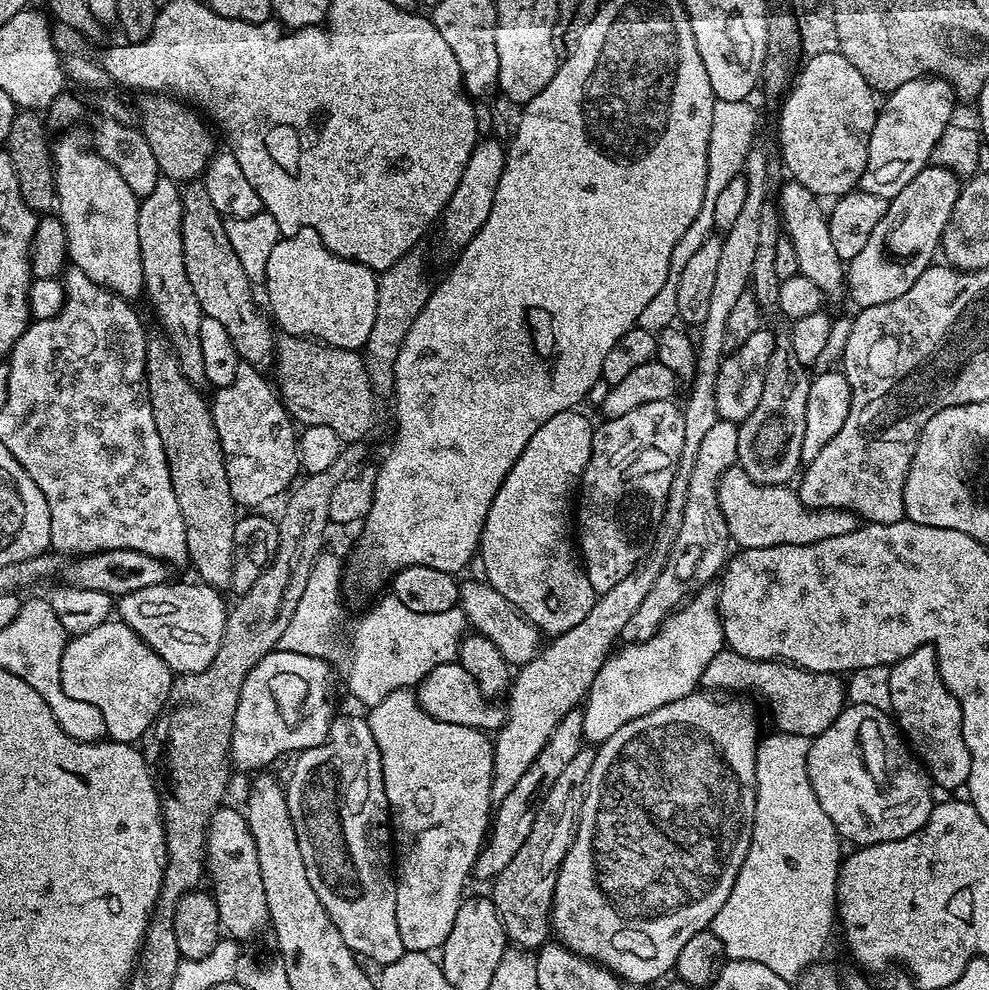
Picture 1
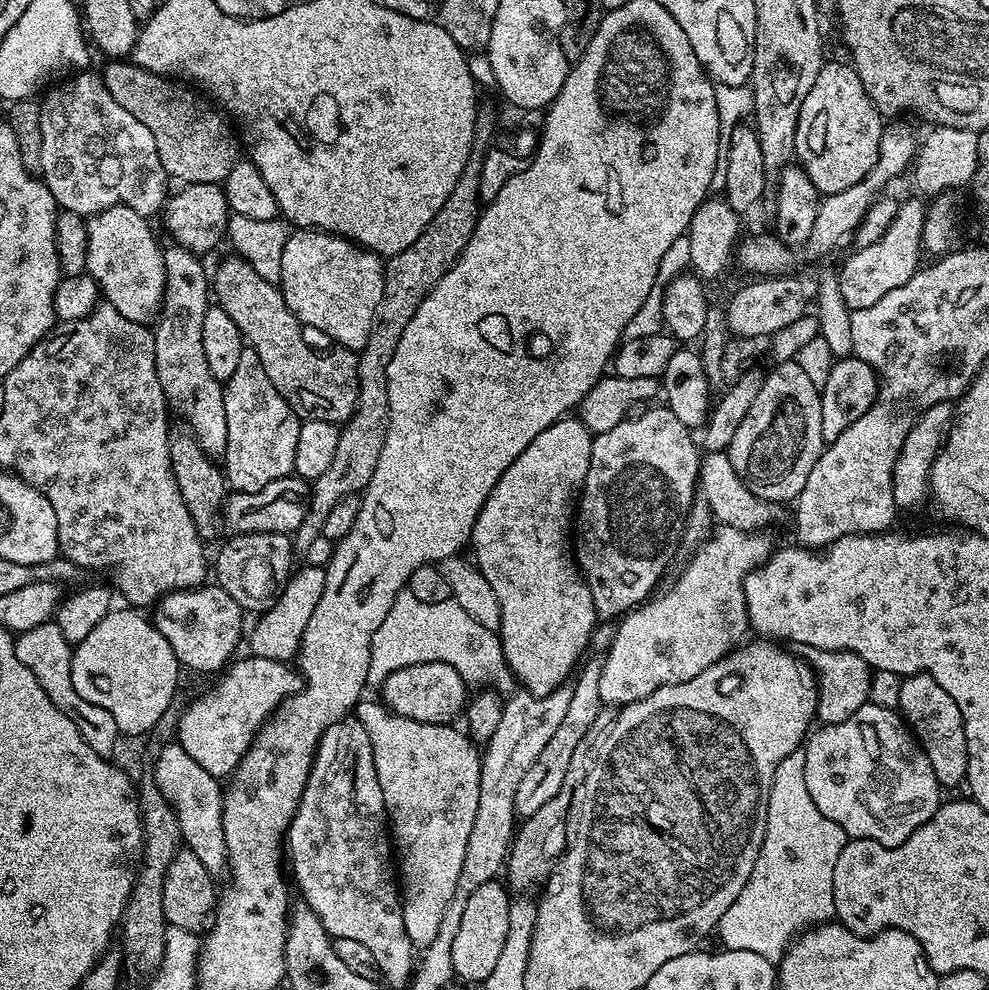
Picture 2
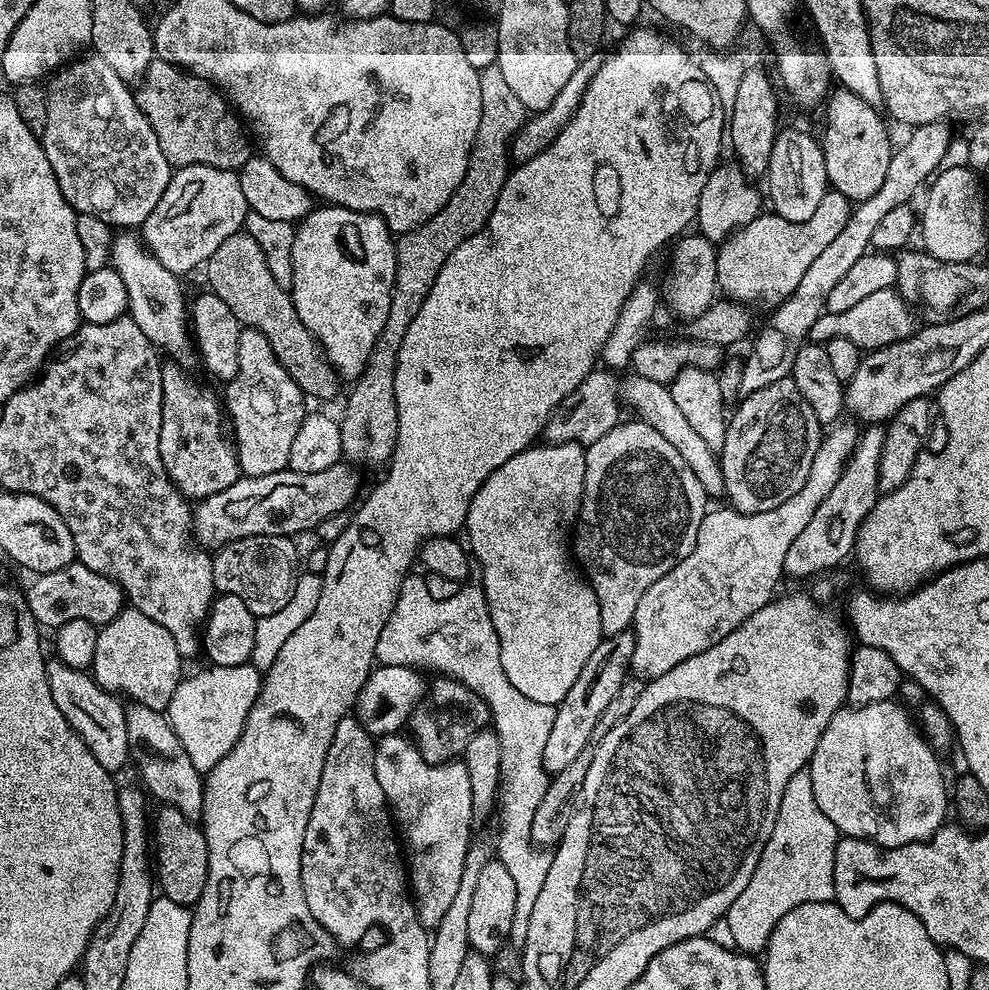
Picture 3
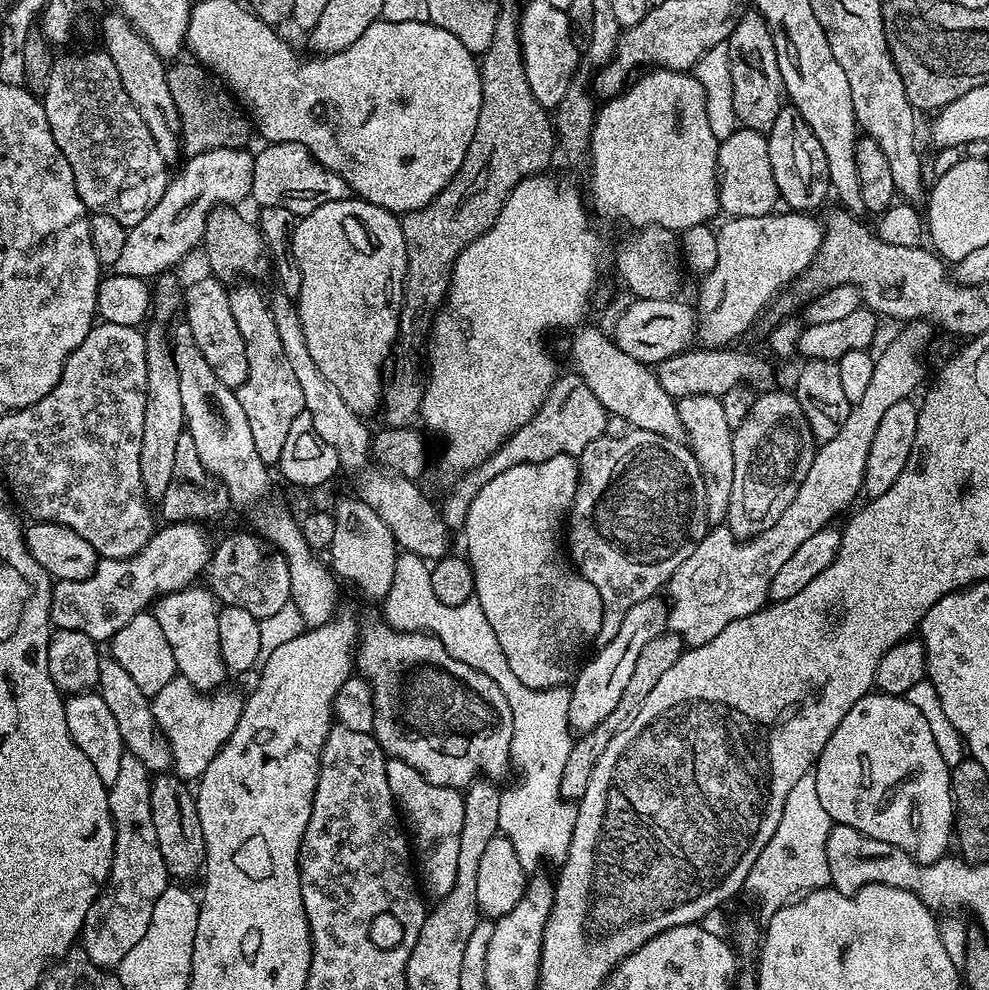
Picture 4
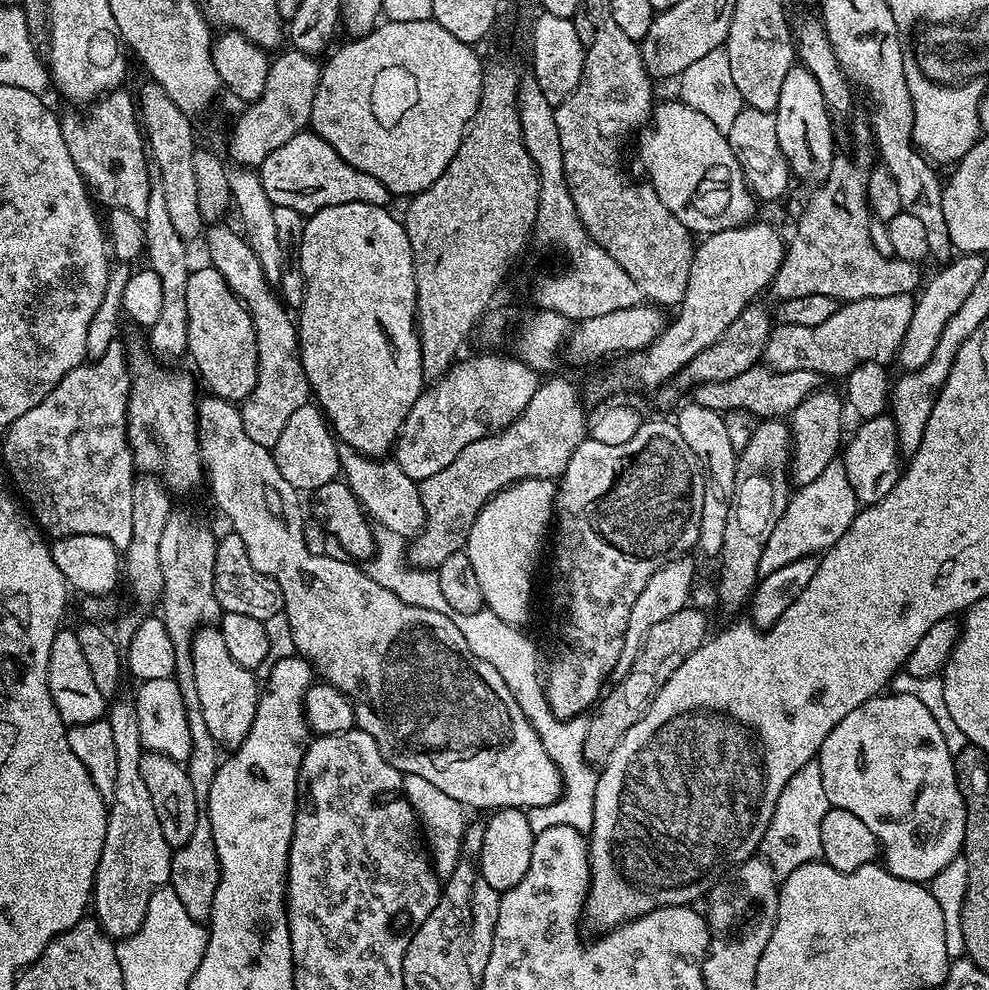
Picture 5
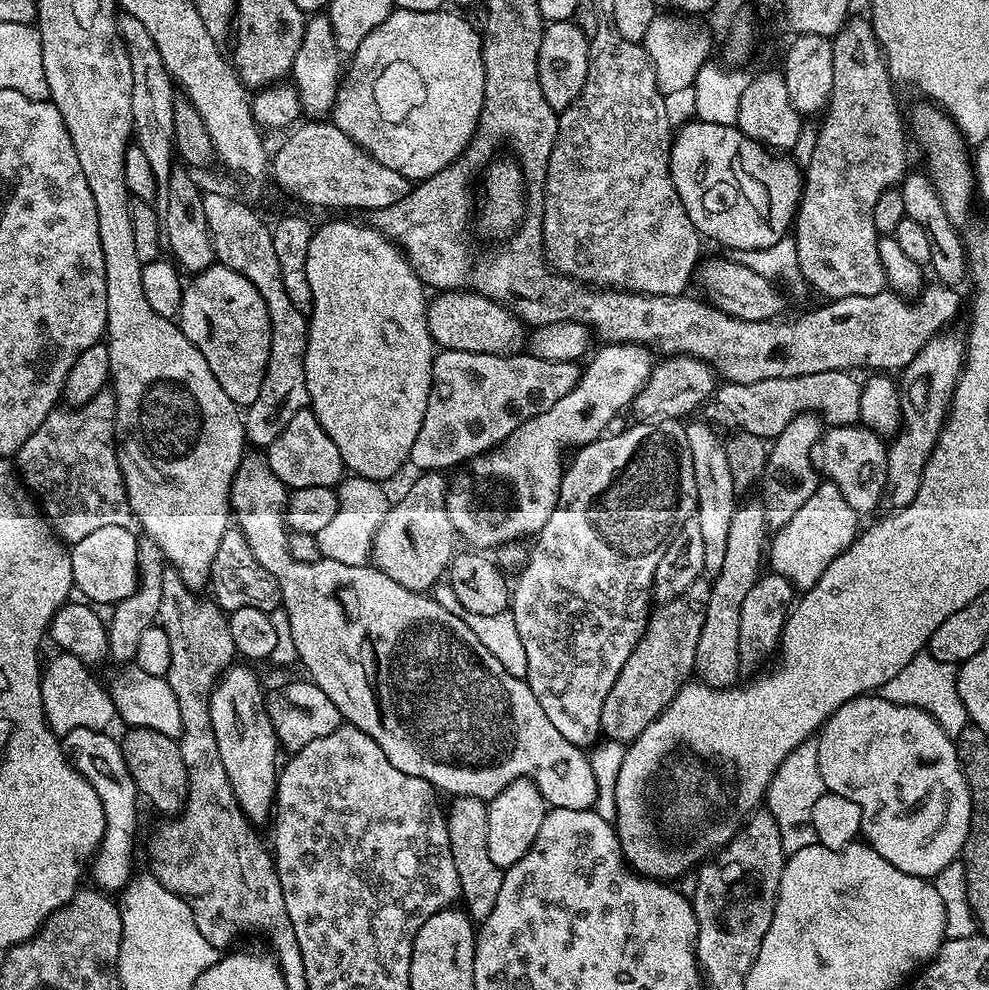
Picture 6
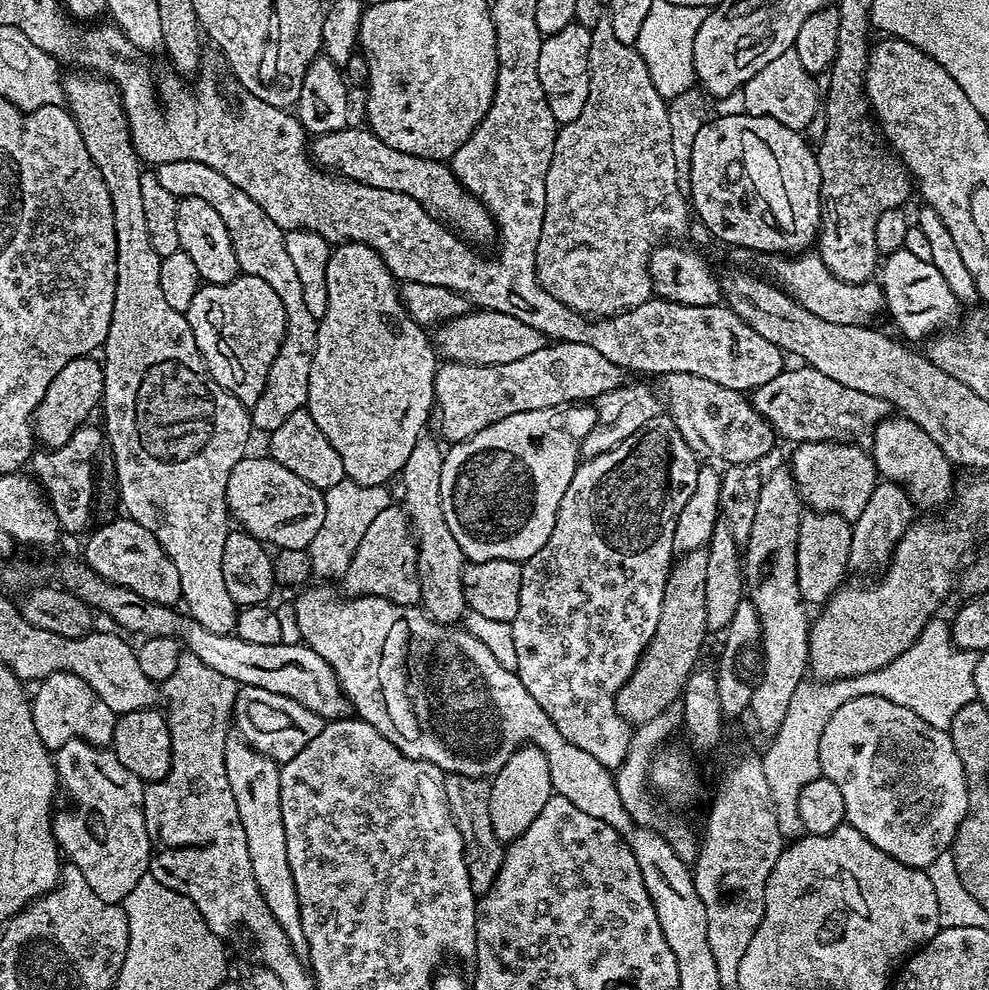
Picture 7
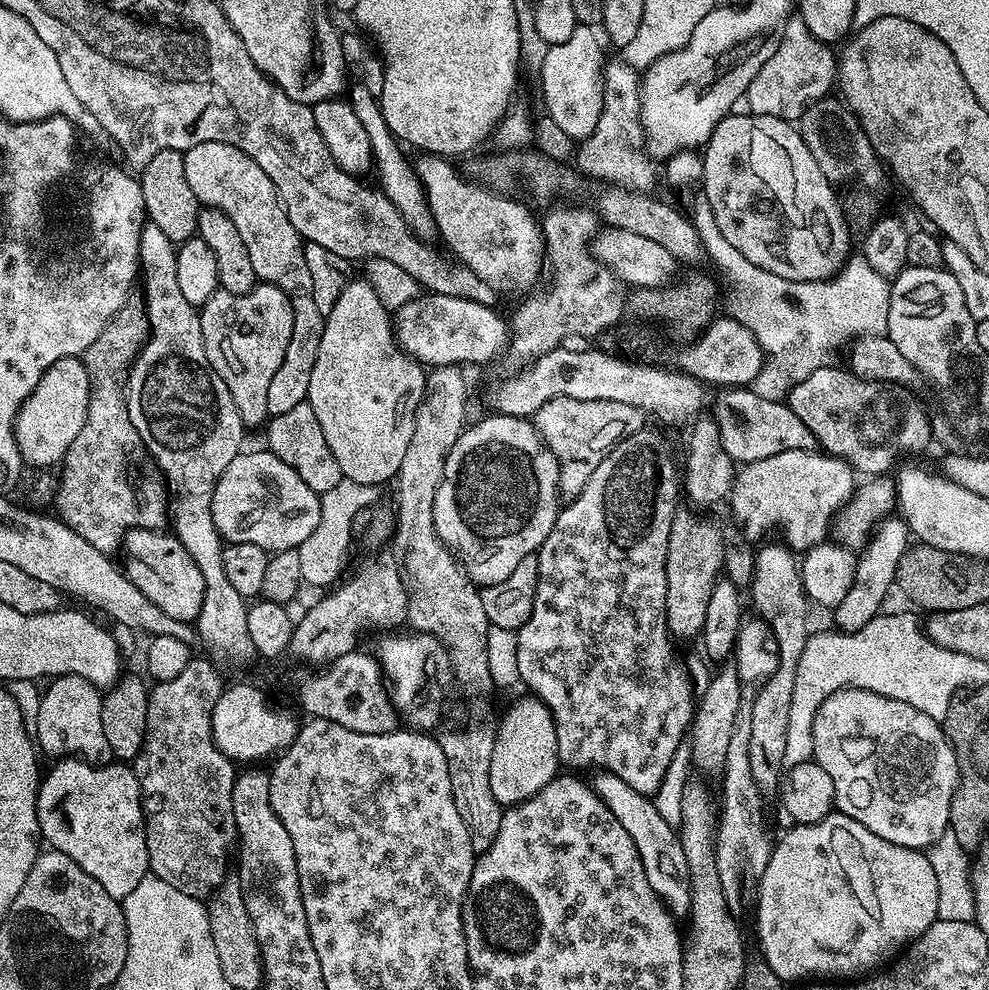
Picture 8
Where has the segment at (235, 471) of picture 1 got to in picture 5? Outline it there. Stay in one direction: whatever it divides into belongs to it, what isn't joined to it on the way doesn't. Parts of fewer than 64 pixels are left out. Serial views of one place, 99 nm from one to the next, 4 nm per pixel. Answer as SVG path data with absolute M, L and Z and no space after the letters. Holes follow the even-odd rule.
M224 222L213 223L207 229L211 267L222 274L232 293L244 303L254 322L254 338L258 342L258 382L254 390L239 405L242 426L258 446L273 448L282 435L286 422L302 405L309 403L310 389L306 370L300 361L300 334L293 313L274 291L274 285L262 274L262 265L239 231L227 228Z

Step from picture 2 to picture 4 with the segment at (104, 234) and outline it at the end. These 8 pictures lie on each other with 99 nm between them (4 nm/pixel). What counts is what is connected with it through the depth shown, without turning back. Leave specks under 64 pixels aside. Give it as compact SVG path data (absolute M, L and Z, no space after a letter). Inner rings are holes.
M180 322L176 329L173 327L170 339L174 366L178 366L178 388L182 390L184 427L190 438L194 438L198 458L202 458L202 464L209 474L217 476L224 483L233 505L258 503L260 496L268 492L270 468L262 462L262 458L258 458L242 402L238 402L233 388L218 382L206 358L202 358L202 350L198 350L187 322Z

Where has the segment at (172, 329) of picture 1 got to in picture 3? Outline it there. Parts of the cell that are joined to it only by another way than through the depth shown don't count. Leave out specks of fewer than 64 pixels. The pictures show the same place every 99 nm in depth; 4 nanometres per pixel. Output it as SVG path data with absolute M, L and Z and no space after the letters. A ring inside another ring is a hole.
M177 362L161 363L162 370L162 426L158 434L158 450L162 454L162 466L168 471L172 485L189 502L199 502L210 494L218 494L222 490L234 486L234 482L242 479L240 463L236 451L226 435L226 428L220 425L222 420L221 401L206 388L203 388L185 365Z

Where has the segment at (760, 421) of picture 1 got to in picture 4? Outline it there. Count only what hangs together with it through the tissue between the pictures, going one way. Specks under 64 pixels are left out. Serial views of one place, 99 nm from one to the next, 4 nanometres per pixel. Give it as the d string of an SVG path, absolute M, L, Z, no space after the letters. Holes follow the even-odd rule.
M772 390L761 391L764 393L753 399L750 412L732 434L734 483L726 527L742 541L770 530L782 518L782 510L794 502L794 494L798 494L798 486L802 486L818 447L795 395L791 391L768 391Z

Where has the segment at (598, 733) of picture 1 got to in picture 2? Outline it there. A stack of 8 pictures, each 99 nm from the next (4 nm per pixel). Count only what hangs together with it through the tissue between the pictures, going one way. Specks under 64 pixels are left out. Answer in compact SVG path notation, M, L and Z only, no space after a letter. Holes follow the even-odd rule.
M719 525L713 531L712 535L691 553L692 561L685 566L680 572L680 577L665 590L664 593L653 595L647 602L635 607L631 612L627 613L616 624L616 637L612 639L612 645L606 649L606 655L603 657L604 665L602 666L602 678L598 680L598 690L600 691L600 699L608 706L623 706L625 704L633 704L642 698L646 698L650 694L654 694L654 690L658 690L662 686L674 686L678 682L690 682L690 678L698 678L698 674L702 674L702 670L706 670L710 666L714 666L714 662L718 662L724 656L728 655L733 648L737 647L745 639L744 632L749 631L748 627L748 611L746 610L746 598L744 597L744 579L750 575L755 569L765 564L768 557L774 551L772 540L763 531L747 532L746 530L738 530L734 526Z

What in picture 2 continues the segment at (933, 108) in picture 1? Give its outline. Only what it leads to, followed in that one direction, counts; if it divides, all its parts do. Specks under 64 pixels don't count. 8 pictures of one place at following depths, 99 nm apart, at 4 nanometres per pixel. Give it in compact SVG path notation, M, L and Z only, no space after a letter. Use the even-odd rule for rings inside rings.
M892 122L885 127L881 134L881 149L878 150L878 160L874 164L874 170L858 182L858 186L850 186L850 190L839 192L833 196L824 196L820 201L818 218L814 218L814 230L810 234L806 248L816 256L824 256L832 252L844 239L855 233L856 227L862 222L862 218L868 212L868 208L881 195L880 192L895 176L900 176L904 171L909 171L910 165L915 161L918 151L918 136L912 133L912 128L904 122Z

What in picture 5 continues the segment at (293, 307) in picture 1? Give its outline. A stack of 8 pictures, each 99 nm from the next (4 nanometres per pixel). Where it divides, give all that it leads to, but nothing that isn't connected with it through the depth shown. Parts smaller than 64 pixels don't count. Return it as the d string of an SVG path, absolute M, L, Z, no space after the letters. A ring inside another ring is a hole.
M346 202L342 206L326 206L322 210L311 213L304 221L304 233L298 245L300 261L298 267L304 275L306 298L298 309L298 331L300 334L300 361L306 370L308 387L315 403L324 413L333 433L343 444L358 450L363 456L384 458L393 451L394 445L406 416L418 402L421 392L426 387L422 370L422 354L420 353L420 335L416 332L416 287L414 286L414 258L410 250L410 238L406 234L403 223L388 213L387 207L366 202Z

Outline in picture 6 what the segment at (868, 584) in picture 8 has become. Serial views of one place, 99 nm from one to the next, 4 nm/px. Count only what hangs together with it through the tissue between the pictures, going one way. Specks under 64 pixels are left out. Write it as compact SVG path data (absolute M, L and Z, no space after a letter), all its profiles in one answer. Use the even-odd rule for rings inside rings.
M941 330L933 335L914 360L899 373L900 431L891 437L887 445L886 486L882 501L885 509L899 510L914 502L914 494L918 494L918 486L922 486L928 456L944 428L966 355L965 339L961 333L959 336L952 331Z

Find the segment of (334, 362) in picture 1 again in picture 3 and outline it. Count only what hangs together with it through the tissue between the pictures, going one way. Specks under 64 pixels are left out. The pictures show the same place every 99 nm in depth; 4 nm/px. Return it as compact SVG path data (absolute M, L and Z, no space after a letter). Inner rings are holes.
M239 231L208 259L206 265L207 287L238 318L241 325L246 328L258 330L266 336L266 342L270 342L270 350L274 350L274 358L282 362L286 374L294 378L294 382L300 387L300 391L305 397L316 400L332 400L336 396L336 391L342 385L341 377L335 368L329 364L328 359L324 357L324 351L321 350L316 339L302 326L302 318L294 310L289 289L278 286L274 282L274 274L270 274L270 266L266 266L266 254L262 254L262 246L254 242L254 238L246 231Z

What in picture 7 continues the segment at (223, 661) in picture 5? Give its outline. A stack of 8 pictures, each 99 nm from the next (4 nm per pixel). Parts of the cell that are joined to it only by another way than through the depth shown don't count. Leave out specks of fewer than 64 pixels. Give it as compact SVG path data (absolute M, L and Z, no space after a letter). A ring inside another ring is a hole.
M230 738L226 742L226 774L230 778L230 790L234 790L234 802L238 805L238 818L242 818L242 830L246 830L246 846L250 846L250 866L254 866L254 882L258 882L258 890L274 918L278 918L278 926L282 926L286 938L297 950L304 948L304 935L302 934L302 918L298 906L298 890L294 890L294 874L290 874L290 858L286 858L286 830L282 826L282 810L280 809L280 765L271 760L266 754L262 754L257 748L251 748L245 740Z

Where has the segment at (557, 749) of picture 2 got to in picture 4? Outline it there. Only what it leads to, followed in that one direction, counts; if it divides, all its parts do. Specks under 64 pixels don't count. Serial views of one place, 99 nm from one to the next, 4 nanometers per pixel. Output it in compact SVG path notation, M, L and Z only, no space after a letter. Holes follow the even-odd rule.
M659 595L646 598L634 606L622 618L622 626L618 626L618 634L614 638L603 641L596 652L593 660L584 664L584 669L575 673L570 684L570 706L568 707L568 727L573 733L583 734L594 730L618 701L630 683L630 677L634 674L634 665L638 663L638 654L646 646L646 642L653 640L655 636L661 635L668 625L668 604Z

